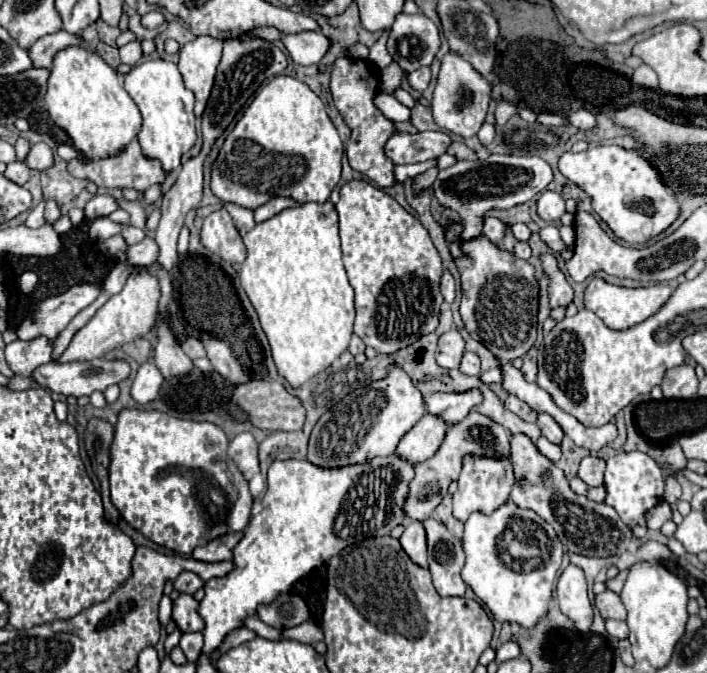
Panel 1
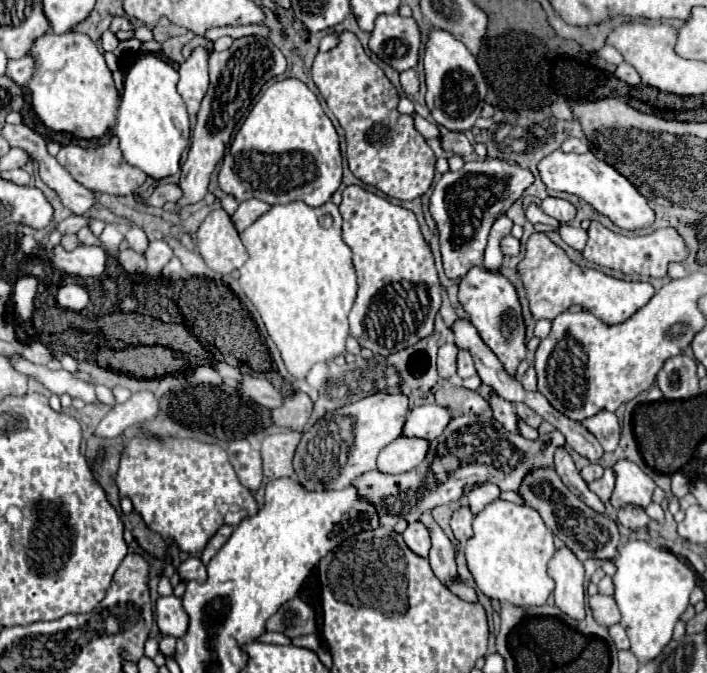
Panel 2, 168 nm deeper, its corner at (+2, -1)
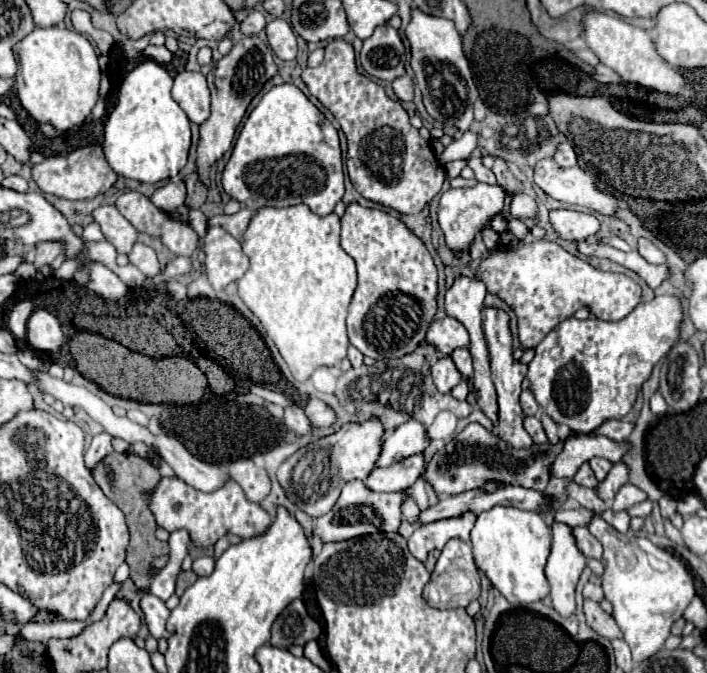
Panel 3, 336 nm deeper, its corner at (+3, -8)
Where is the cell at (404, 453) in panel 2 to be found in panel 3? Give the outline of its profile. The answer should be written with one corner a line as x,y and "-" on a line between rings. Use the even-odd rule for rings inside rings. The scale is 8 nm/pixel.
410,455
390,467
376,467
368,475
366,487
372,491
404,491
416,483
422,469
424,455

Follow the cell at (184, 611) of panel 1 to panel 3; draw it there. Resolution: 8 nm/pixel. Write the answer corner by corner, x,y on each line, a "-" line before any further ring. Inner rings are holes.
146,593
146,595
142,597
142,601
140,601
140,607
142,607
144,619
146,619
146,623
148,623
150,635
156,637
156,639
160,639
160,637
168,639
168,637
172,635
172,633
168,633
168,629
166,629
166,621
168,621
168,617
170,617
170,611
168,611
168,607
164,605
164,601
158,599
158,597
152,595
152,593

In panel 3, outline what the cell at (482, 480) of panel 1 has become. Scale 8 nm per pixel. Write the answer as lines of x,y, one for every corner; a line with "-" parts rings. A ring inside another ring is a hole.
454,537
446,543
442,555
438,557
432,579
424,587
424,599
430,607
452,609
452,607
466,607
470,601
478,597
480,597
480,573
472,561
472,547
466,541

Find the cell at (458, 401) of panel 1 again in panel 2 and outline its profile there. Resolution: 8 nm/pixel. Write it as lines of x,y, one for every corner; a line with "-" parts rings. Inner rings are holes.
425,404
425,406
413,408
409,412
401,436
425,438
431,442
445,430
449,420
451,420
451,414
447,408
435,406
435,404

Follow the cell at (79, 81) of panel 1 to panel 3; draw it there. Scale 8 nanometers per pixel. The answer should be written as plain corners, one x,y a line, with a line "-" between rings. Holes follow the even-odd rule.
36,27
14,47
18,59
16,89
22,107
38,121
52,125
58,133
78,129
100,99
100,65
90,41
64,27

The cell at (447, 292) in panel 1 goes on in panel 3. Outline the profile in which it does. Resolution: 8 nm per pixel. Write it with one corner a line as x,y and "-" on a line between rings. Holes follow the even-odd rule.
476,183
474,187
462,187
462,189
448,189
440,195
438,203
438,223
444,233
448,249
454,251
456,257
462,257
470,253
470,247
474,243
474,237
482,231
482,227
504,209
506,189
502,185
488,185
488,183

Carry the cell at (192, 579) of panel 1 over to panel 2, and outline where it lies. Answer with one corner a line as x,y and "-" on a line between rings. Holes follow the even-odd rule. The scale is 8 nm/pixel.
187,558
177,570
179,570
181,580
185,580
185,582
189,582
189,580
205,582
207,580
207,566
199,558

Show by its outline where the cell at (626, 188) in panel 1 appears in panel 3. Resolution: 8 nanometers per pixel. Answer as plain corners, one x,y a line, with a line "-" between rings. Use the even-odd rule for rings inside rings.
542,159
536,163
534,167
534,183
546,193
550,195
552,199
556,201
564,201
564,203
574,203
574,205
582,205
582,207
588,207
592,211
598,211
602,215
608,215
608,217
616,217
616,209
618,209
618,197
614,197
612,193
604,191
598,187
598,179
588,175
582,167
570,167
570,169
564,169
564,167
558,167
558,163
554,159

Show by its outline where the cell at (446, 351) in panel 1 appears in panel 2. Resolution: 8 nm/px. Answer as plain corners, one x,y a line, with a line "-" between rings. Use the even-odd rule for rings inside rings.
447,342
439,348
437,356
437,372
441,378
453,378
457,374
457,346
453,342

